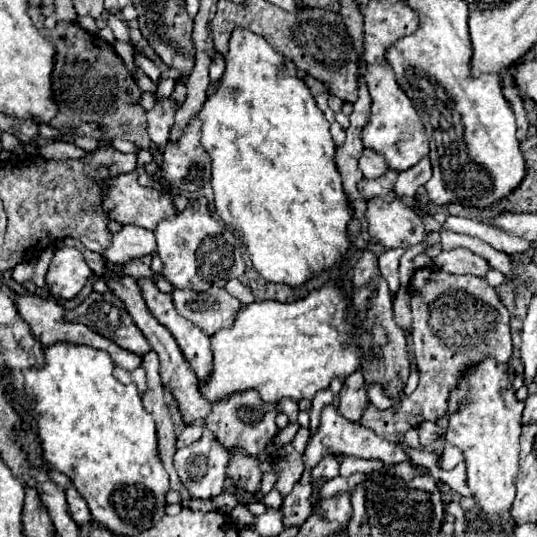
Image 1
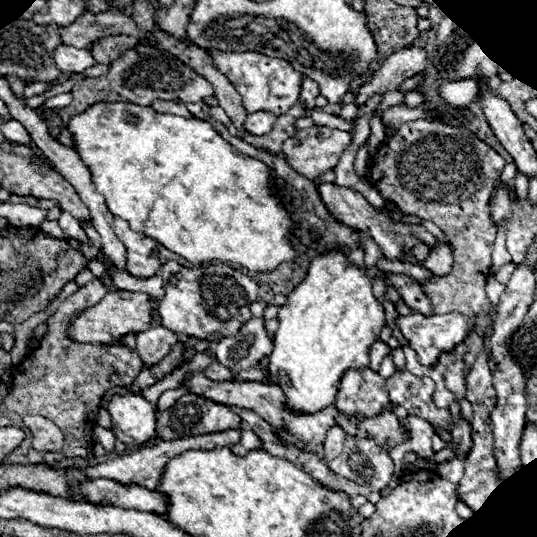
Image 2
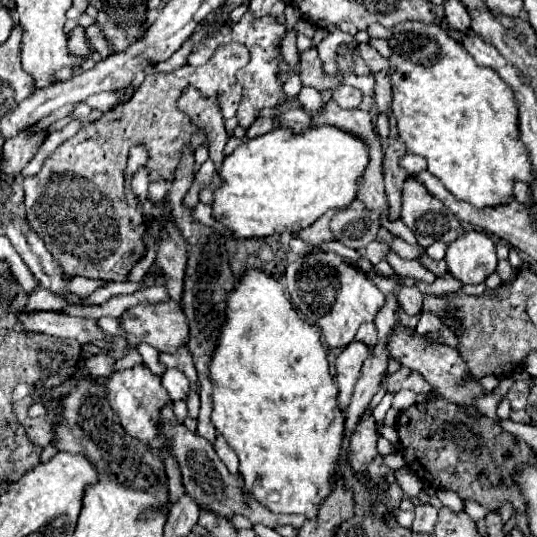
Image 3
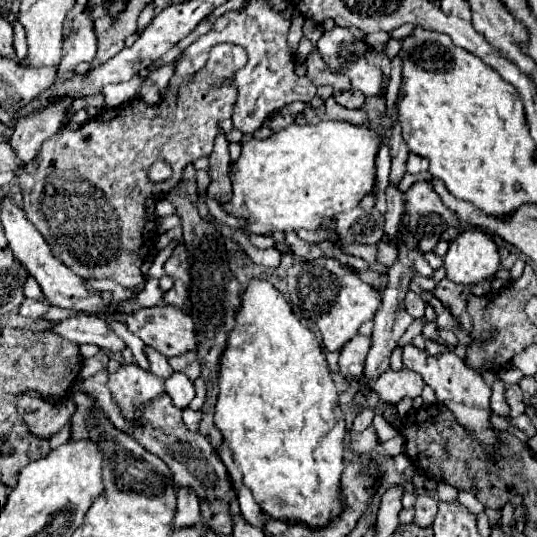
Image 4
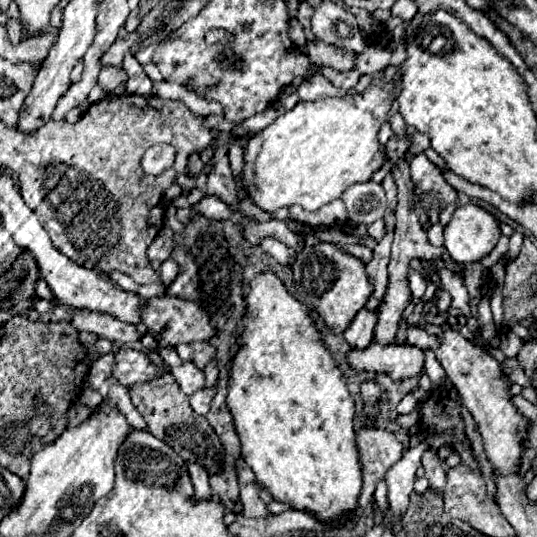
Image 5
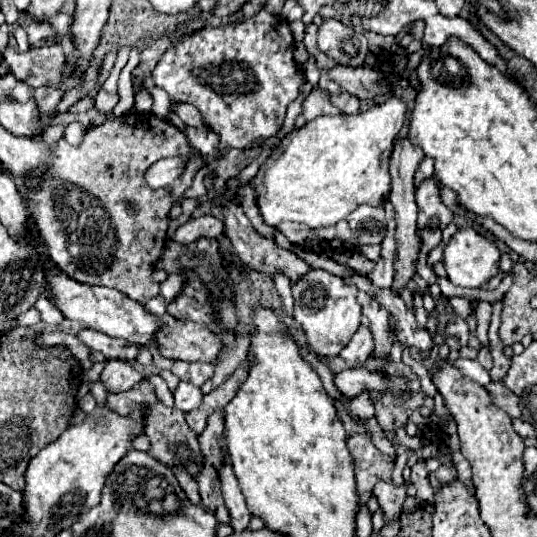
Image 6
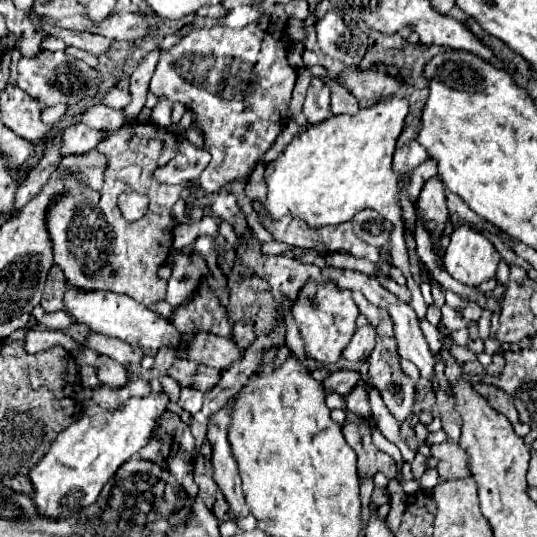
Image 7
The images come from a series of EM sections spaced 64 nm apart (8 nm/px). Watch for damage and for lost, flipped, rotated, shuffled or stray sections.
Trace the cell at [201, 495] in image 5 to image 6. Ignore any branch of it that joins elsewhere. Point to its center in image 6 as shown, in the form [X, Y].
[189, 486]

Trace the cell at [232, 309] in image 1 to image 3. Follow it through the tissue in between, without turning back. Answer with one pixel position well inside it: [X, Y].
[356, 228]

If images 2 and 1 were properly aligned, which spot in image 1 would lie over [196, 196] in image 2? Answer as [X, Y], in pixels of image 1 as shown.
[269, 166]

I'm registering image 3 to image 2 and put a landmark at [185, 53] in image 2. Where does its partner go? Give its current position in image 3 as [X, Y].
[175, 480]

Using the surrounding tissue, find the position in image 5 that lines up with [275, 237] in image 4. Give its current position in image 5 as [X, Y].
[275, 219]

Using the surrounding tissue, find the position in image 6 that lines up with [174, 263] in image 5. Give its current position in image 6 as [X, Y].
[172, 278]

